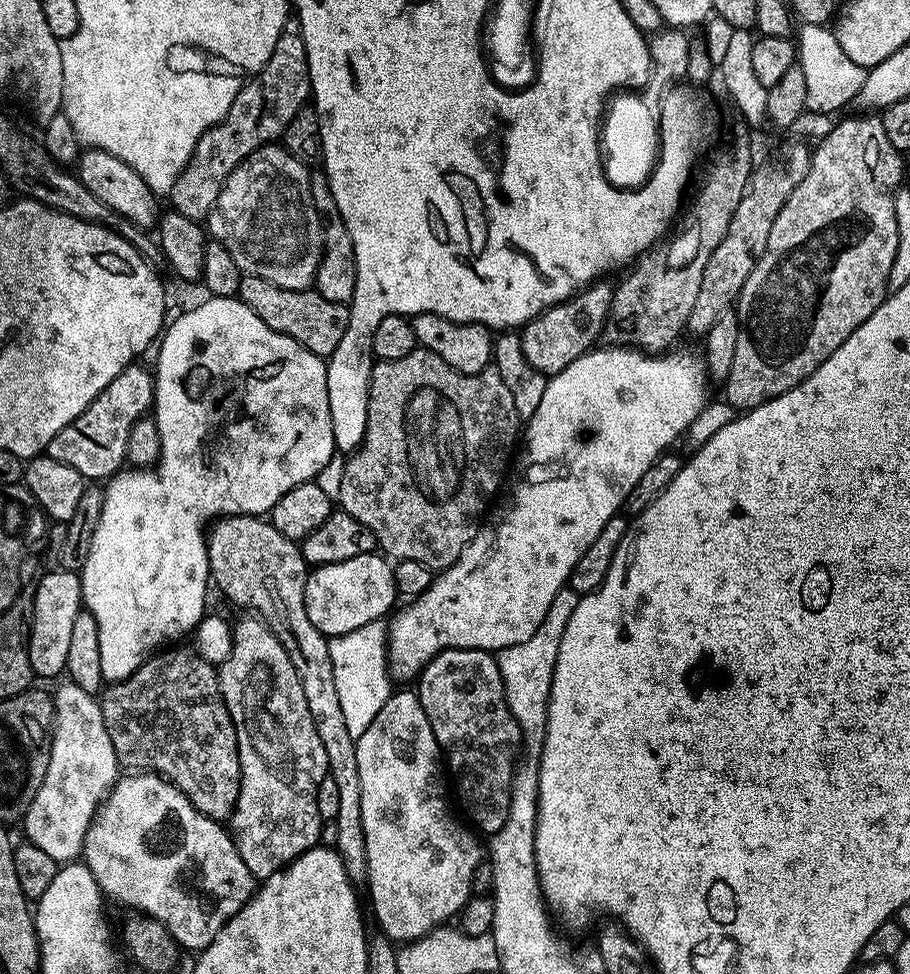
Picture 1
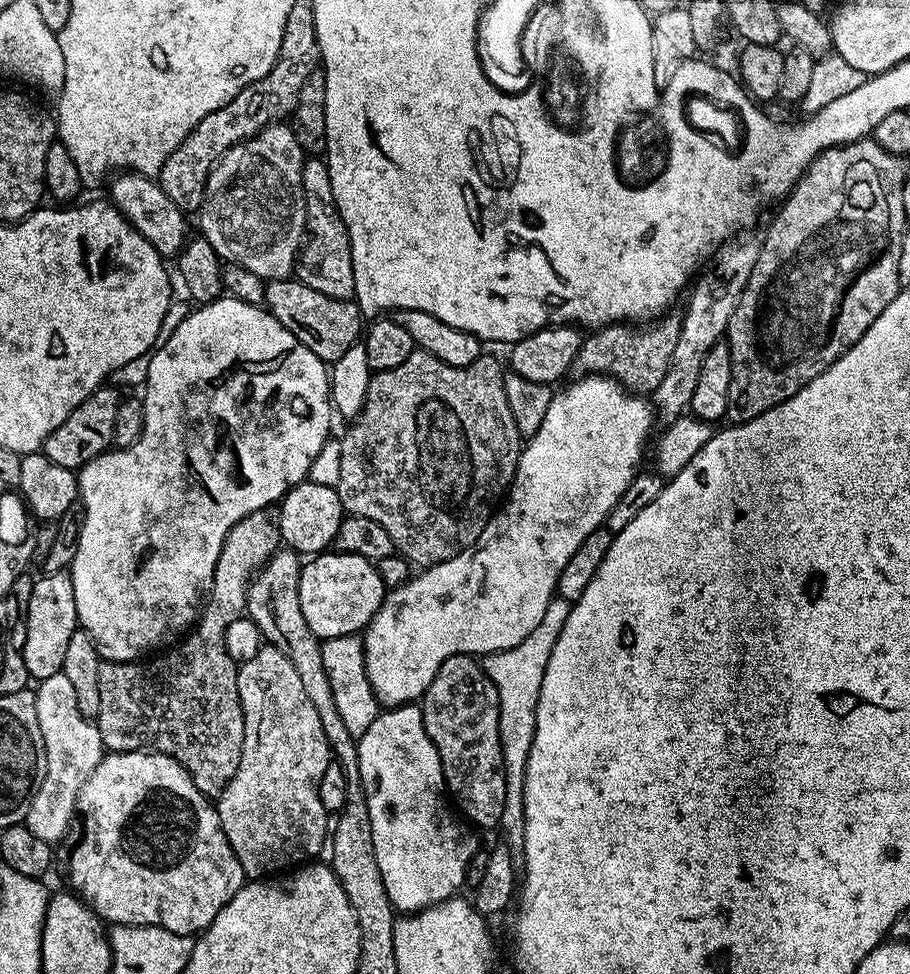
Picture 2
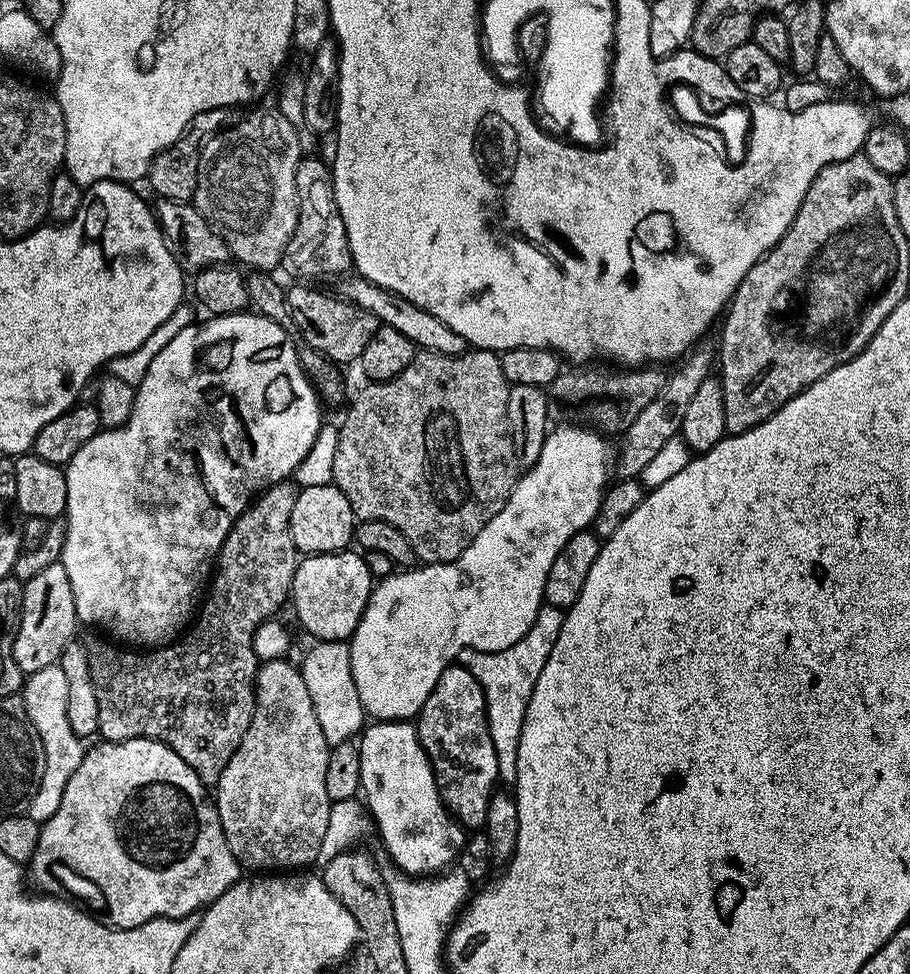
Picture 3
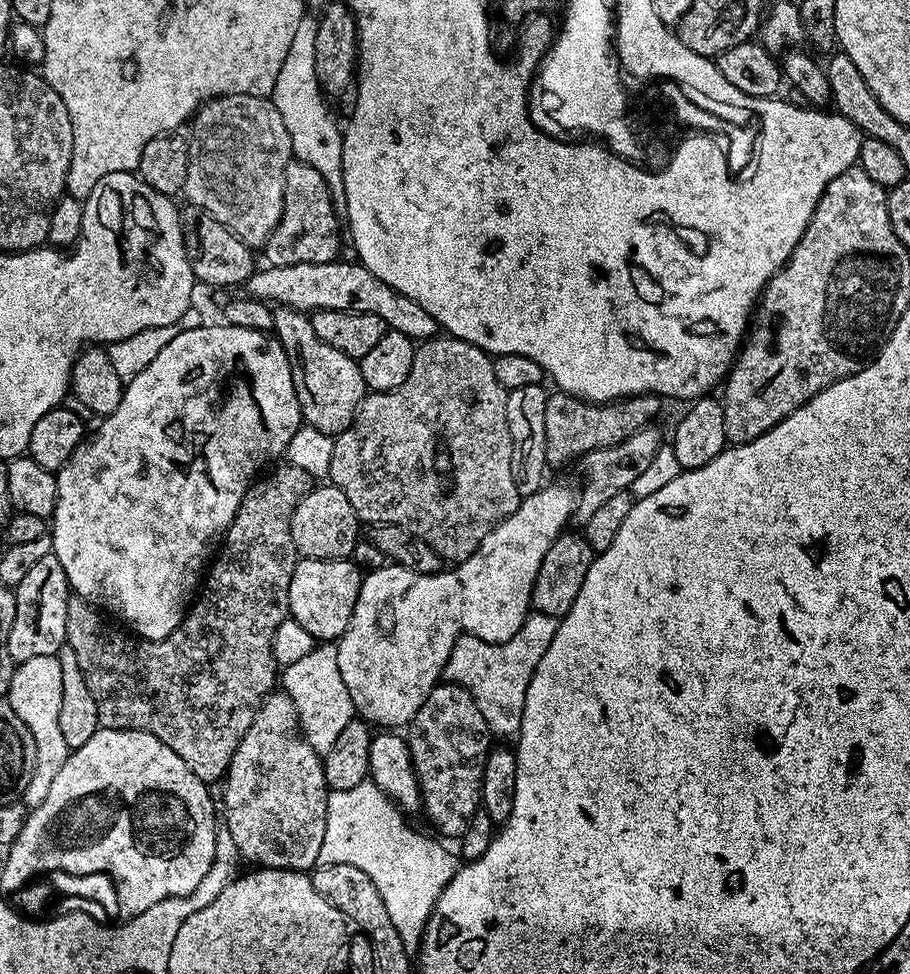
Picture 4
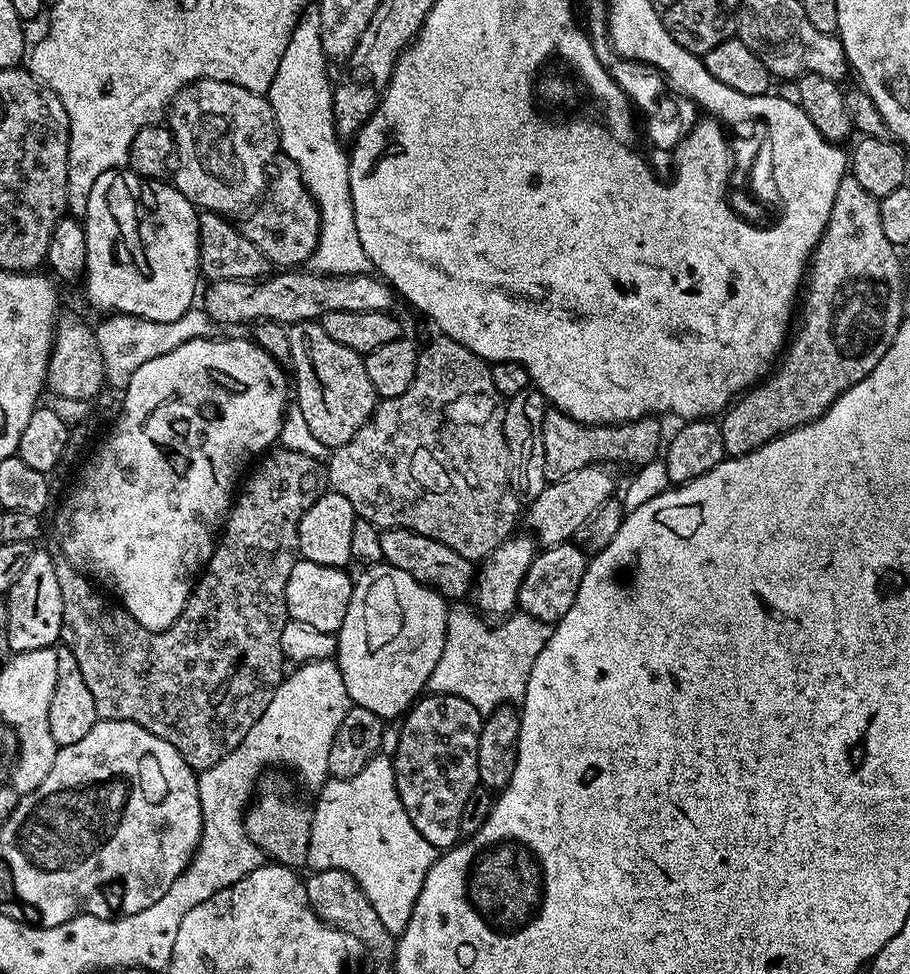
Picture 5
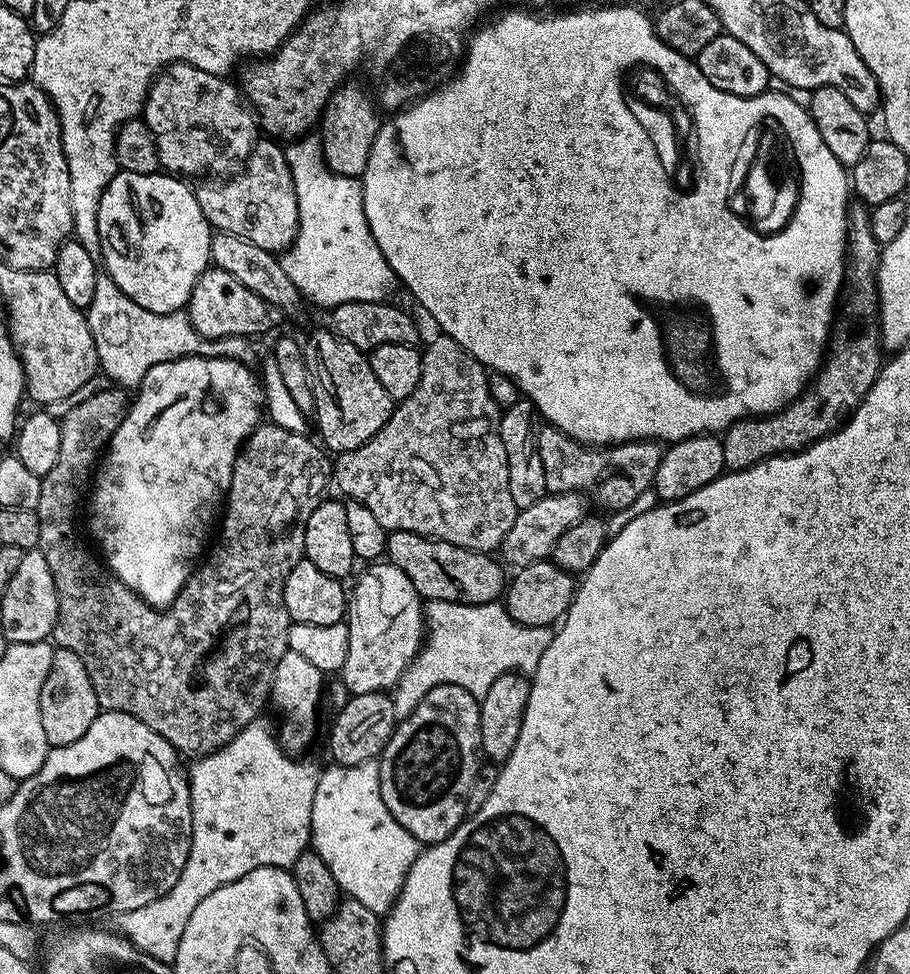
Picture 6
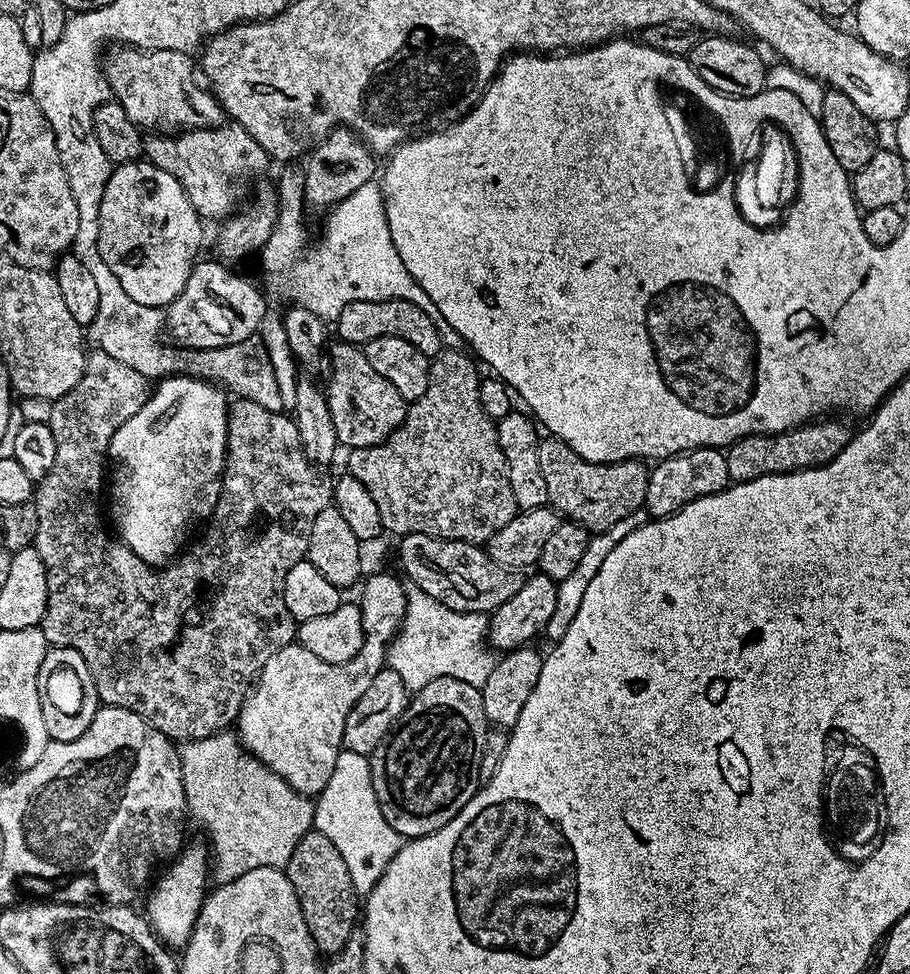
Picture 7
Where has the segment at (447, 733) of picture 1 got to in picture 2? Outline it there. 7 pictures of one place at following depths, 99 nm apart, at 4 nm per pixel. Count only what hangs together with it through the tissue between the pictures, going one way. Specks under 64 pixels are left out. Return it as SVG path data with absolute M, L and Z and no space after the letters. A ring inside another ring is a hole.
M472 654L446 658L446 662L438 666L438 674L434 674L434 682L430 682L430 686L425 690L420 709L426 734L430 734L430 742L434 742L438 758L442 762L447 795L454 804L456 799L455 807L477 829L499 829L502 810L506 806L506 774L500 741L500 703L498 690L485 674L481 661Z

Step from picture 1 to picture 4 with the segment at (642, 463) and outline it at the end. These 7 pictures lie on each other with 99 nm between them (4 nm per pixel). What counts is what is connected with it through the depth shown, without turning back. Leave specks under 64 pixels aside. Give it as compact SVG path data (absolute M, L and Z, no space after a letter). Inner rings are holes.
M548 482L534 494L523 497L514 514L490 530L470 558L455 565L456 572L418 574L391 562L369 571L361 579L354 614L336 644L338 670L342 670L342 682L346 682L346 690L350 690L353 709L358 710L369 725L381 724L379 727L384 730L403 729L411 724L433 688L441 683L450 650L459 636L477 636L491 644L514 638L532 608L534 578L538 578L542 558L546 558L546 550L550 550L561 532L569 527L568 519L577 508L575 491L571 492L564 484Z

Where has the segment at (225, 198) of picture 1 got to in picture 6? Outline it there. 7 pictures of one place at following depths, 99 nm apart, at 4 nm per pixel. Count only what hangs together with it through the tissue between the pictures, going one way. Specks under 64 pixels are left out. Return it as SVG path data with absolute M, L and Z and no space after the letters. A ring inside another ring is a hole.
M169 64L152 81L152 89L144 100L142 118L154 134L160 166L165 173L189 178L209 172L212 178L232 178L245 167L248 156L256 147L258 120L253 109L246 103L241 89L237 85L235 88L230 81L189 64Z

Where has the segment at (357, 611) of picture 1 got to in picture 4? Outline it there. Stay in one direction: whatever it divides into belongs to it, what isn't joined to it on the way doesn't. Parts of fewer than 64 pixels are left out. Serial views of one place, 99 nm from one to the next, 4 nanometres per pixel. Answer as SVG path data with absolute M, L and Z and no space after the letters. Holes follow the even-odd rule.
M306 560L297 563L290 578L288 611L317 642L336 642L346 630L354 614L354 602L358 602L358 590L362 579L361 569L347 560Z

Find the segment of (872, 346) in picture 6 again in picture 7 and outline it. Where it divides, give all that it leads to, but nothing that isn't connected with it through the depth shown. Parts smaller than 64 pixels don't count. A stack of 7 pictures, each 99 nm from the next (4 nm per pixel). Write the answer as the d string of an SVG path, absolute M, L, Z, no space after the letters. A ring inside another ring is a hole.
M835 419L809 422L801 428L791 428L788 432L779 432L773 436L747 436L736 441L726 452L726 470L730 470L731 483L741 484L770 474L786 474L826 466L834 458L838 458L850 439L850 432L832 420Z

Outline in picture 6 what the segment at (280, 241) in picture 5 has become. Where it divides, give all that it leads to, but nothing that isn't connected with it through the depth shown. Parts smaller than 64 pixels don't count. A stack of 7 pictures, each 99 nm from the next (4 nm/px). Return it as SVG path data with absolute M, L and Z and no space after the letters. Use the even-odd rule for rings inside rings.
M260 138L256 147L246 161L246 170L235 178L223 182L208 182L204 189L196 192L198 206L202 206L202 214L216 232L234 234L246 242L254 242L254 246L262 246L262 250L283 254L288 251L300 223L298 222L298 198L294 194L294 178L290 166L284 157L284 148L275 139Z

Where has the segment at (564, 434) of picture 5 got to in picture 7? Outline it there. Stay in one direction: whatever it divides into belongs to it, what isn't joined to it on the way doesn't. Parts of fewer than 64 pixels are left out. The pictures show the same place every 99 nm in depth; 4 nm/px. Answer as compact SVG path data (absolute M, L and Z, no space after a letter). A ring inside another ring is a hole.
M555 438L541 439L538 462L546 482L548 504L564 520L573 520L589 534L604 533L616 522L644 507L649 465L642 460L623 460L613 464L595 464L570 450L566 442Z

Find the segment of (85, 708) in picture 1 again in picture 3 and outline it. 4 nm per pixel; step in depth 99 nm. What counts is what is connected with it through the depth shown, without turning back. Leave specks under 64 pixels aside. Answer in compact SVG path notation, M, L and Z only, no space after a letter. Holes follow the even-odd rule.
M59 663L27 673L22 685L22 699L26 714L30 714L30 722L34 722L34 730L38 730L38 738L42 738L44 773L38 794L30 798L26 814L38 822L49 820L54 810L58 810L58 802L62 802L62 790L66 790L66 782L70 782L74 770L78 770L86 751L85 741L78 734L74 734L70 727L66 715L66 697L66 674L62 674Z

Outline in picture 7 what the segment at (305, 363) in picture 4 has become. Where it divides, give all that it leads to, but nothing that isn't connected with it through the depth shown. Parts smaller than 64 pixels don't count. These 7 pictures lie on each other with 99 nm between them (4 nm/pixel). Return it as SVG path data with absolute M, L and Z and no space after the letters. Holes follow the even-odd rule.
M347 342L333 343L327 372L326 395L337 445L344 447L345 444L348 450L369 448L384 443L400 427L408 413L408 404L402 394L398 394L398 390L394 390L394 386L390 386L390 382L386 382L382 374L377 374L370 362L366 362L363 347Z

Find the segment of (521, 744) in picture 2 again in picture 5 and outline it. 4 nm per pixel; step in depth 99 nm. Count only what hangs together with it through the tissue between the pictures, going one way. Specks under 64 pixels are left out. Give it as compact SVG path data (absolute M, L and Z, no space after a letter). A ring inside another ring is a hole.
M456 611L449 615L442 658L438 658L438 666L434 666L434 674L430 674L427 691L437 696L457 696L470 702L470 706L477 708L480 713L487 714L496 708L512 706L523 701L526 686L530 682L530 670L534 670L534 662L538 654L542 654L542 646L546 646L552 628L546 622L536 620L521 611L505 615L501 619L504 621L494 625L493 628L487 628L479 620L481 617L476 616L471 616L468 612Z

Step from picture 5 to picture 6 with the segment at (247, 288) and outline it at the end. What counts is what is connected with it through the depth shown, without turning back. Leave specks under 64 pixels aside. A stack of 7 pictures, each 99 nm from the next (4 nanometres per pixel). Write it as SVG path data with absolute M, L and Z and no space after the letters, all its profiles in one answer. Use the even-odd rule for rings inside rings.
M209 266L198 278L194 290L190 294L186 311L194 330L206 338L222 338L223 336L243 336L256 338L272 324L273 305L267 304L254 290L246 290L238 278L230 278L226 270Z

